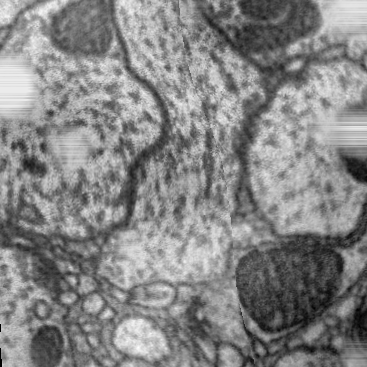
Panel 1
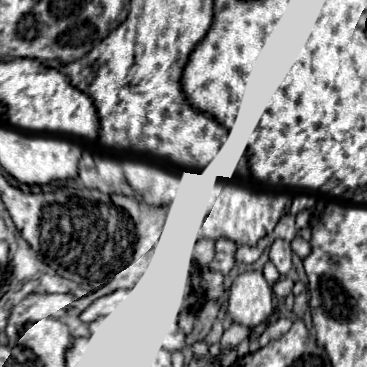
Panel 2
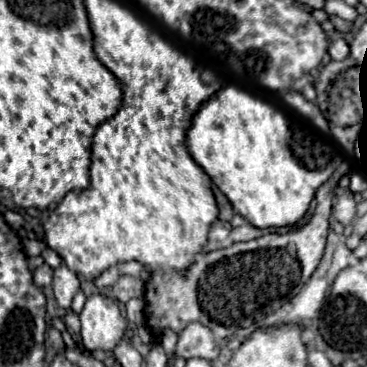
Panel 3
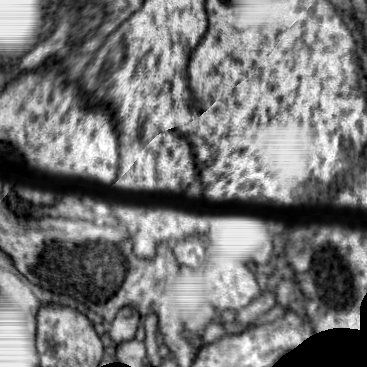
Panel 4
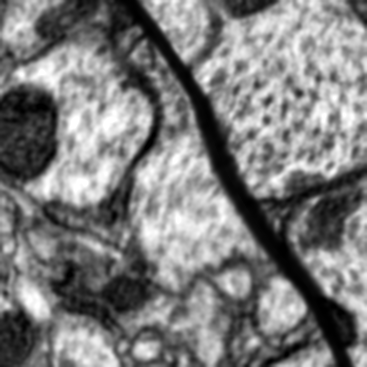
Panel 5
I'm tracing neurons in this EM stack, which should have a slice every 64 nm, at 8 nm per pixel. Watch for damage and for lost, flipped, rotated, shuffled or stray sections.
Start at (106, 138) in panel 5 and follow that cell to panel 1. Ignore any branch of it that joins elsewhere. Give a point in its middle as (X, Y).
(322, 151)

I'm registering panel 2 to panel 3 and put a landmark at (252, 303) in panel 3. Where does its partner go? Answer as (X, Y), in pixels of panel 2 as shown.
(81, 259)

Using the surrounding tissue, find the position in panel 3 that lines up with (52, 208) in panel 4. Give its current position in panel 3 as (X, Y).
(265, 224)

